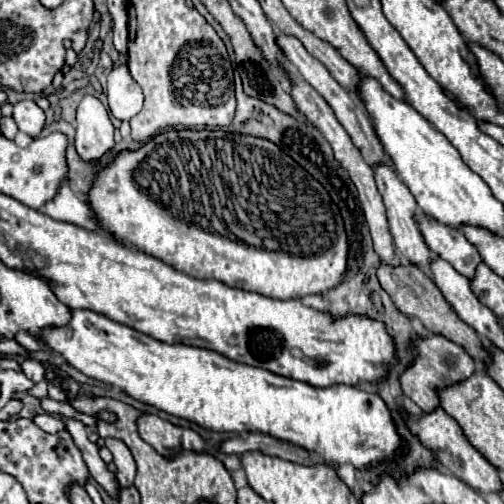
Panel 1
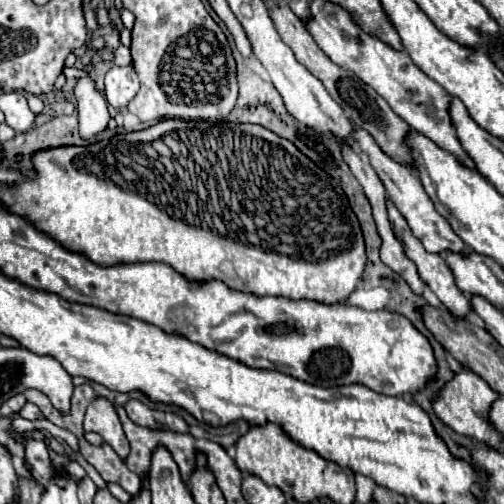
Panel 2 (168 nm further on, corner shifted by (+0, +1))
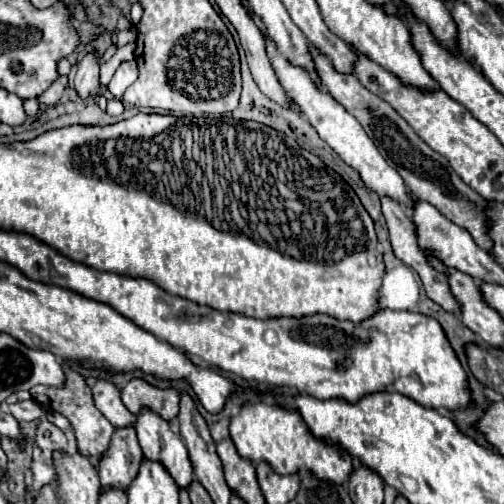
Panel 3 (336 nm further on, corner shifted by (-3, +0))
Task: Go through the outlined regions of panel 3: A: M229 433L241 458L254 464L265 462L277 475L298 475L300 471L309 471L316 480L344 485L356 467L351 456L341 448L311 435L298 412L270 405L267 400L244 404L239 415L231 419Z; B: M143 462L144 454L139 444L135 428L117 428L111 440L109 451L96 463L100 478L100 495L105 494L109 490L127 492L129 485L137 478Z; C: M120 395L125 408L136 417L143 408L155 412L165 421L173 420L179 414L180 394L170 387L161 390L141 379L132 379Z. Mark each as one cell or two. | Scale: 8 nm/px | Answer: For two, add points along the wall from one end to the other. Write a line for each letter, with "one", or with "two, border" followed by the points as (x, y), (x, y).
A: one
B: one
C: one

